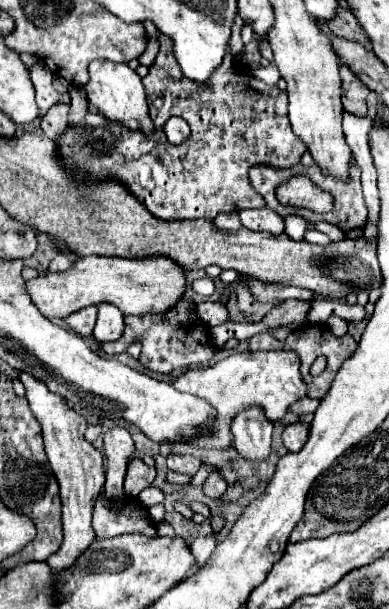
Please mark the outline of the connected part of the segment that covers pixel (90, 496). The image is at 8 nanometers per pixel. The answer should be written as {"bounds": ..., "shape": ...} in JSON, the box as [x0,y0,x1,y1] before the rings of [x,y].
{"bounds":[18,372,104,576],"shape":[[[20,372],[18,378],[26,388],[26,400],[30,404],[32,416],[36,416],[36,420],[40,422],[48,464],[60,486],[64,540],[60,550],[46,560],[48,566],[52,568],[52,574],[58,576],[66,572],[68,568],[72,568],[76,560],[80,558],[80,552],[84,552],[84,548],[88,548],[96,540],[96,532],[92,528],[92,510],[104,486],[102,454],[84,438],[84,430],[88,422],[82,414],[70,408],[62,396],[56,396],[54,392],[50,392],[42,380],[36,380],[36,376],[28,372]]]}

